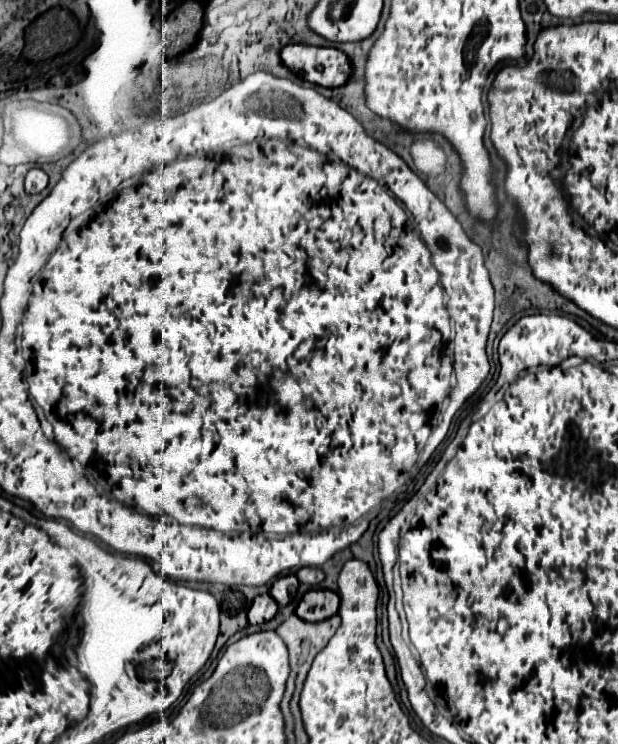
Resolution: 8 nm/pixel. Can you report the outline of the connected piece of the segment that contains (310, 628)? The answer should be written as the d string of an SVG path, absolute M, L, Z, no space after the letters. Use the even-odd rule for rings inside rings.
M296 614L288 616L280 626L278 626L278 636L286 640L286 646L292 654L292 662L300 664L299 672L295 681L295 691L290 701L290 710L292 713L292 702L296 696L296 706L299 708L300 694L303 688L304 680L312 665L312 658L328 644L328 640L334 636L336 628L340 626L340 616L326 618L322 622L304 622Z

